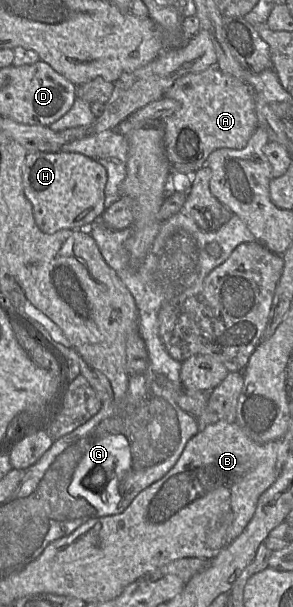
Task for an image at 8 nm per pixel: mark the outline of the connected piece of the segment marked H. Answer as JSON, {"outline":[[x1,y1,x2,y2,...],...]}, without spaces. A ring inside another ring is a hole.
{"outline":[[28,152,23,164,23,191,32,205,36,225,46,234,65,229,88,229,106,209,106,182,106,169,79,153]]}

